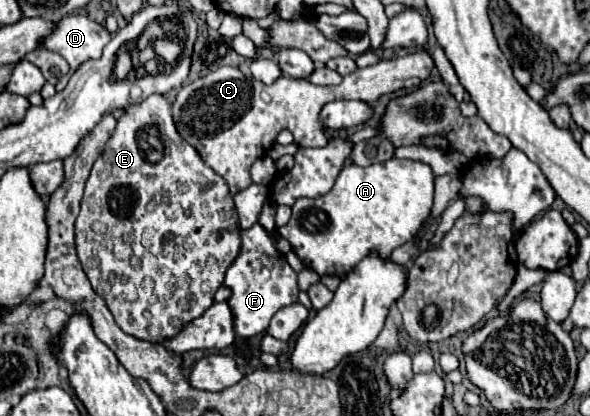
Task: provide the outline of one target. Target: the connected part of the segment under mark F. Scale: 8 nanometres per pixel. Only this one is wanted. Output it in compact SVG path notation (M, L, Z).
M259 224L247 230L240 230L242 246L238 258L230 264L224 276L224 286L232 290L228 298L230 310L234 310L234 332L250 338L266 332L270 318L284 306L298 302L296 272L290 268L286 258L276 248L276 234L268 232Z

